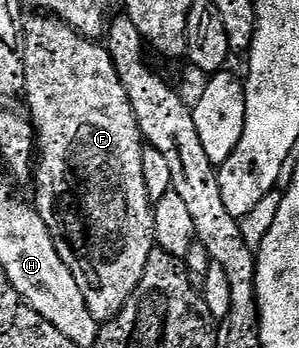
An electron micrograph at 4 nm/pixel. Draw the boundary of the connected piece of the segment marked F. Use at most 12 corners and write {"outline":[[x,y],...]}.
{"outline":[[65,25],[21,48],[32,206],[92,317],[156,250],[144,140]]}

